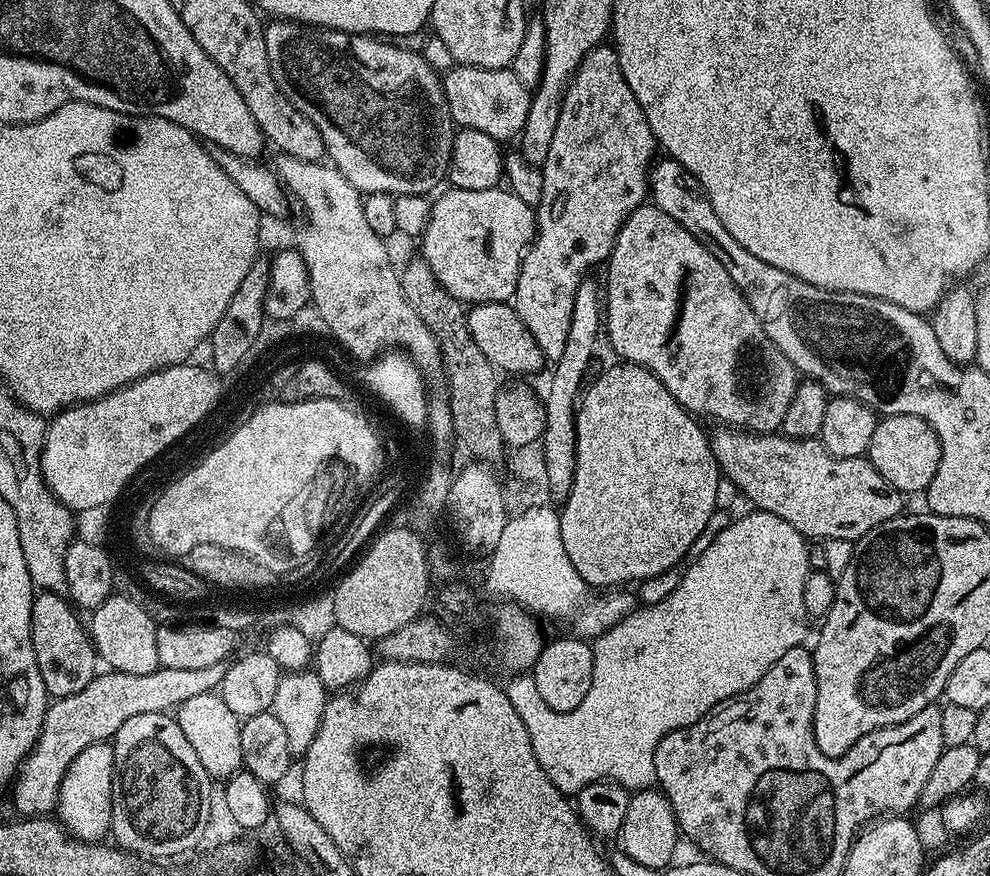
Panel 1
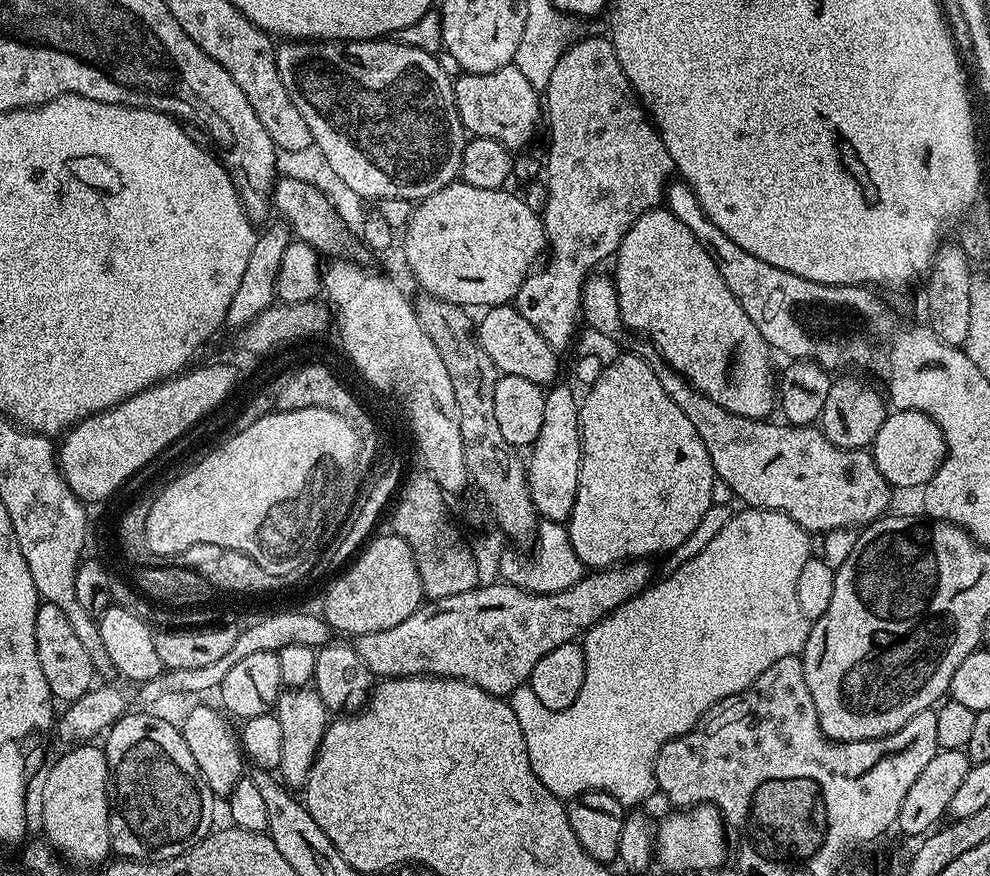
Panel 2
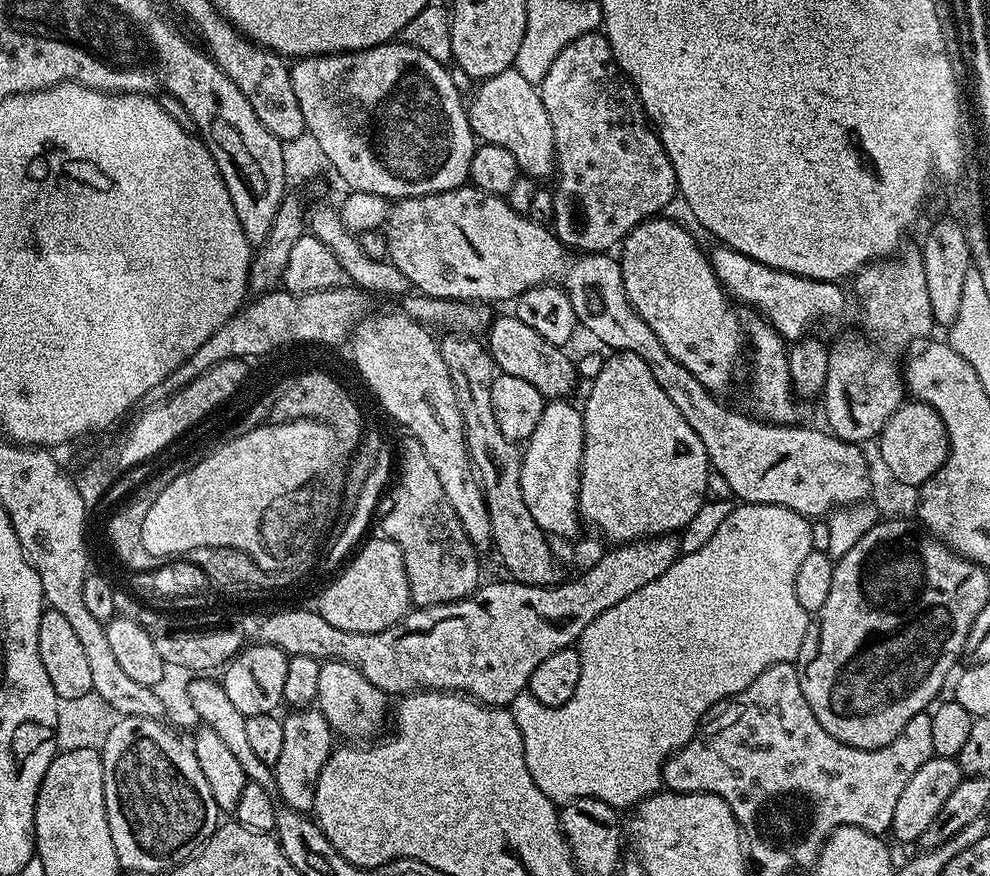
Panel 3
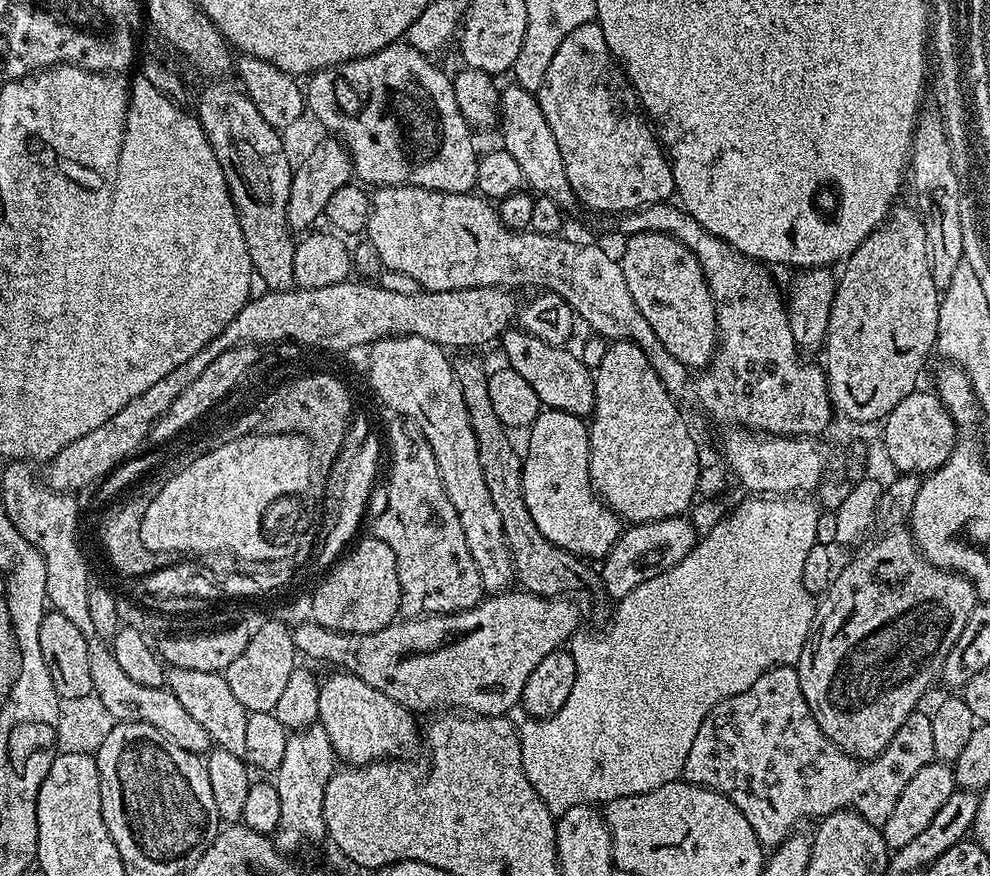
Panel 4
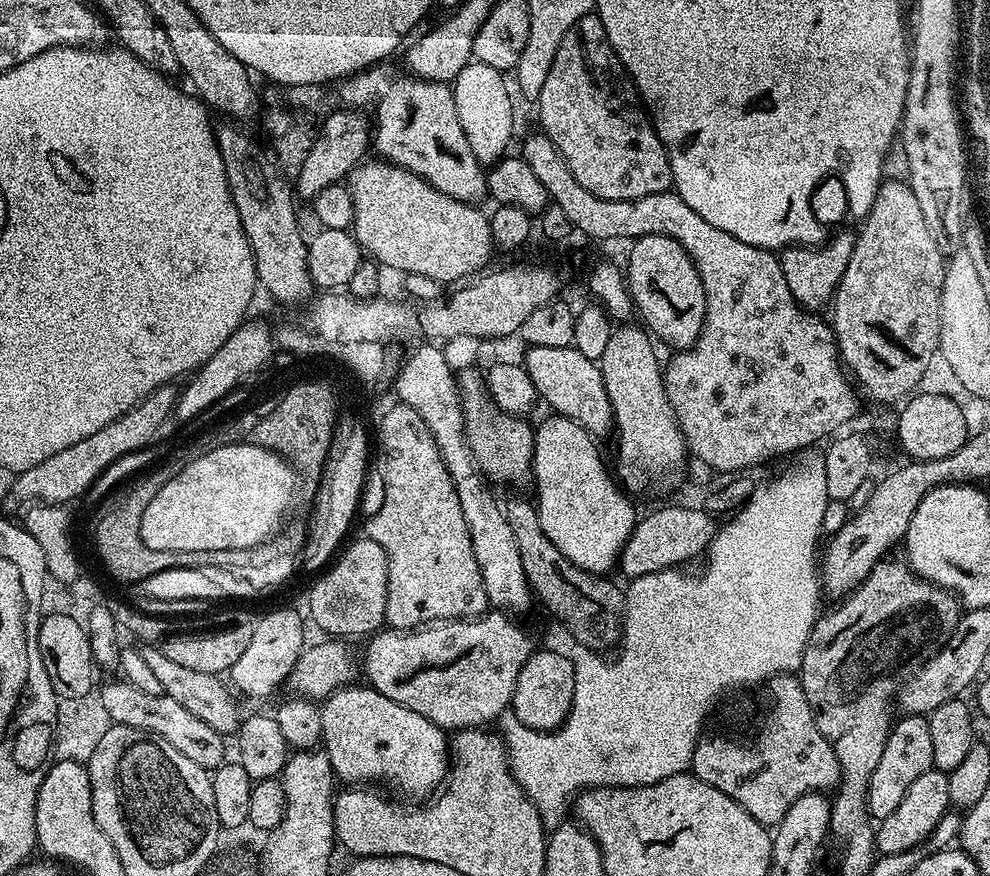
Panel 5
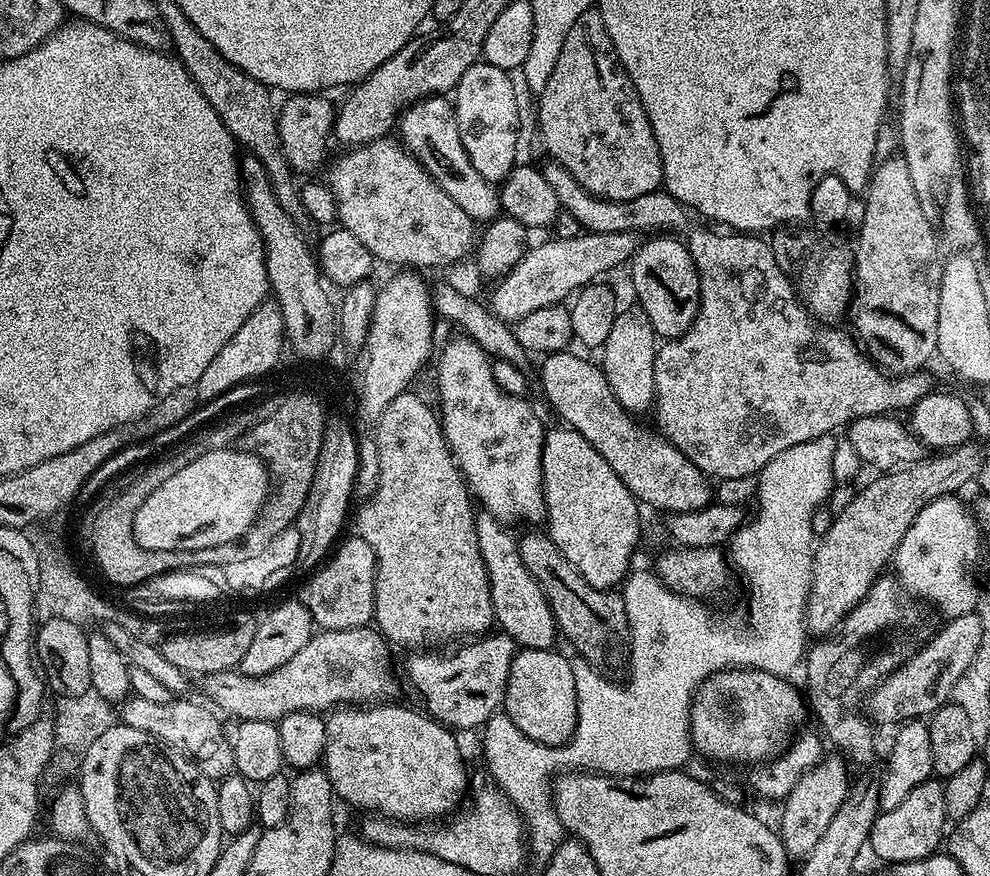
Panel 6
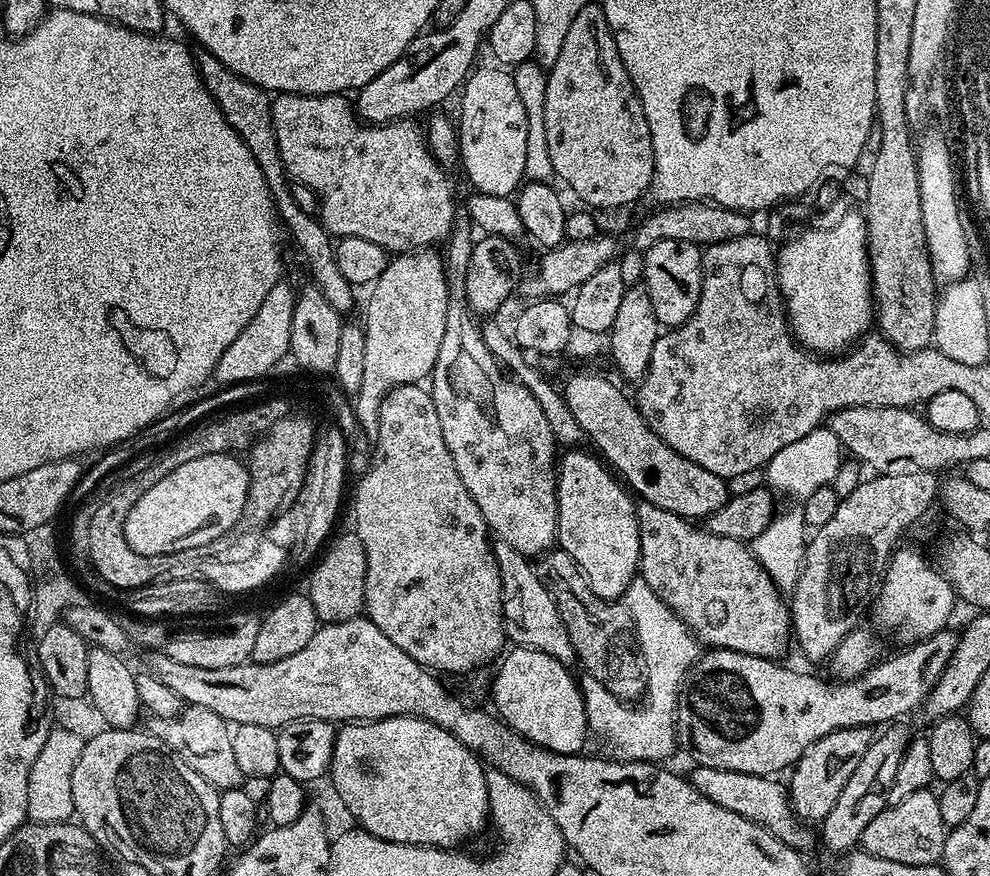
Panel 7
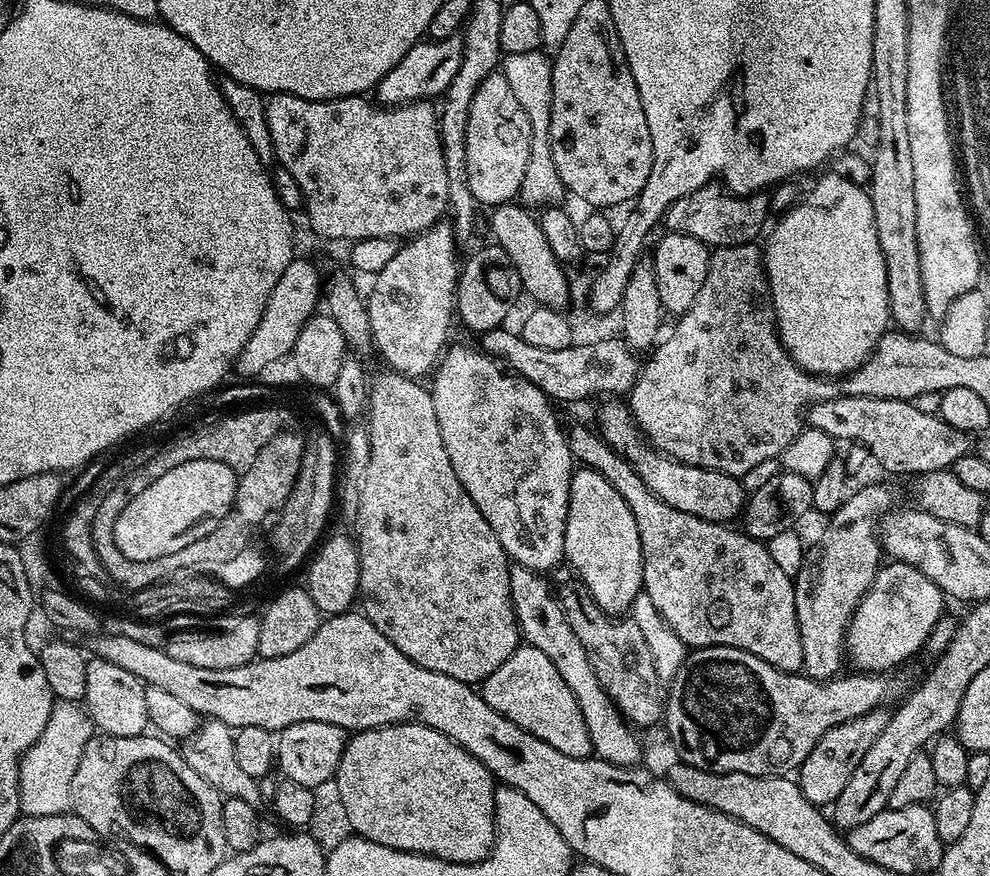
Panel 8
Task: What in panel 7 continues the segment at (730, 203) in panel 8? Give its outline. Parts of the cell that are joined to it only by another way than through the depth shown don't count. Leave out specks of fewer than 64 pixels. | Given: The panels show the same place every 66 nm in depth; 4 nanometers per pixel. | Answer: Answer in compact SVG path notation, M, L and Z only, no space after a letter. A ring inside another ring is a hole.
M685 202L664 206L661 212L652 212L632 232L632 248L637 254L643 254L654 246L654 242L677 240L707 246L718 242L730 242L734 238L742 238L753 231L747 215L723 208L711 202Z

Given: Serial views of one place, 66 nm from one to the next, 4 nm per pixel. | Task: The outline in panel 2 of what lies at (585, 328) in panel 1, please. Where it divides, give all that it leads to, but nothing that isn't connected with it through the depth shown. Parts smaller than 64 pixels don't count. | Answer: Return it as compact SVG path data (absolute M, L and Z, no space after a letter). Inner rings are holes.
M557 382L547 389L542 428L530 453L532 457L527 457L526 460L528 493L536 508L537 517L567 521L574 506L580 473L580 405L578 396L563 382Z

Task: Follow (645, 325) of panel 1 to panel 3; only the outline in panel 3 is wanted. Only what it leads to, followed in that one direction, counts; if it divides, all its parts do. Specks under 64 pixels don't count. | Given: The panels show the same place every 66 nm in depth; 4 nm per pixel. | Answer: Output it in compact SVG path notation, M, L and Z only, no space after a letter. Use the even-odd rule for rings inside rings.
M653 218L644 220L632 232L629 232L622 241L622 247L618 252L620 269L622 270L622 282L626 286L626 294L628 300L634 306L634 310L646 322L646 326L650 326L650 330L654 330L654 334L658 334L658 342L662 342L662 346L666 346L666 350L670 350L670 358L678 358L678 362L682 362L682 366L686 366L686 370L690 370L690 374L694 374L694 378L698 378L698 382L702 382L702 386L706 386L708 391L713 394L720 394L723 388L728 388L732 384L732 379L736 376L736 363L740 360L740 347L745 347L746 336L742 331L742 320L736 317L734 309L728 305L726 289L720 280L714 274L712 269L712 261L707 251L696 245L696 240L683 228L680 224L675 224L672 220L664 220L665 218Z

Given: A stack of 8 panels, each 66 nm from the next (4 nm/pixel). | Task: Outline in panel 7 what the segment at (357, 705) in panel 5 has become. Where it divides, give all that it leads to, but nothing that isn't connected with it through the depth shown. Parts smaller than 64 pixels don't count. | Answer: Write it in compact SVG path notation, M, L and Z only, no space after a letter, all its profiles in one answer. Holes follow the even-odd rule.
M419 716L345 723L336 733L331 776L332 788L356 819L353 821L386 842L456 850L490 824L488 777L481 757L458 742L454 734L442 730L442 726Z

